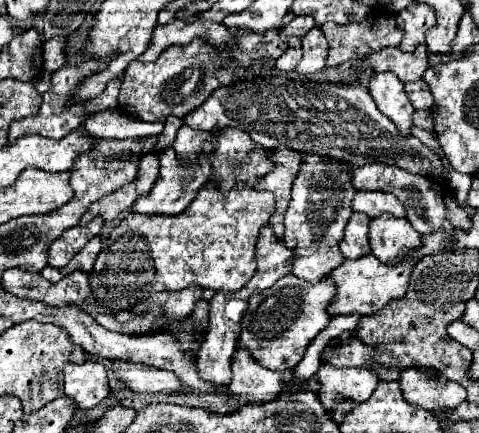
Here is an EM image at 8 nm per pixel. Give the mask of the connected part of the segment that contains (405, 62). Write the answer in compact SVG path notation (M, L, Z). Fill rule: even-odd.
M419 44L419 48L415 48L415 52L401 52L399 48L385 48L381 52L375 52L371 56L365 58L363 62L363 70L373 70L373 72L393 72L399 76L401 82L413 82L413 80L419 80L425 70L427 70L427 46L425 44Z

